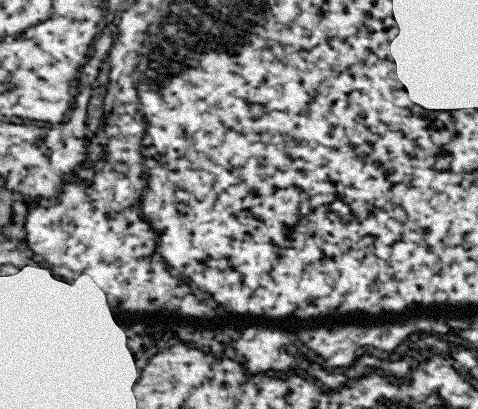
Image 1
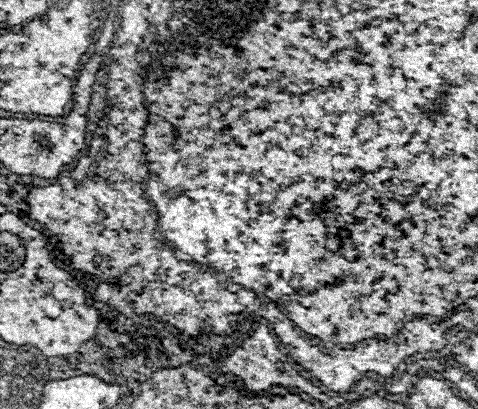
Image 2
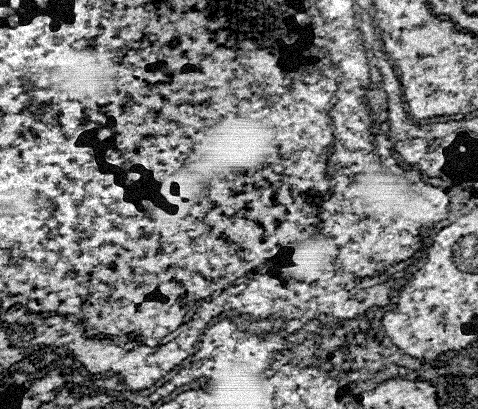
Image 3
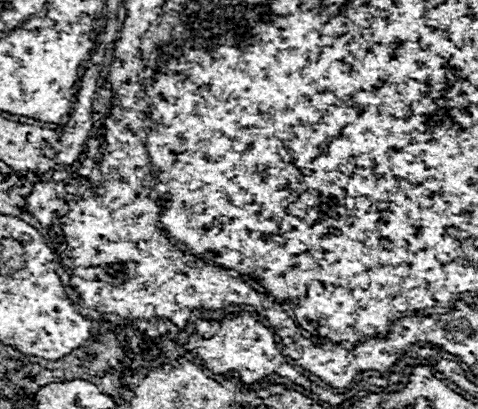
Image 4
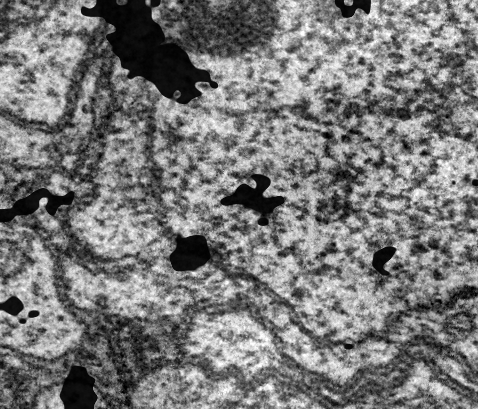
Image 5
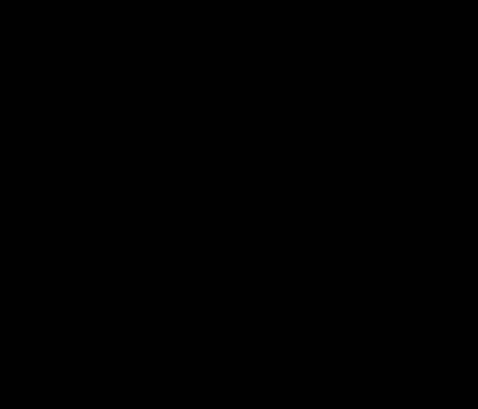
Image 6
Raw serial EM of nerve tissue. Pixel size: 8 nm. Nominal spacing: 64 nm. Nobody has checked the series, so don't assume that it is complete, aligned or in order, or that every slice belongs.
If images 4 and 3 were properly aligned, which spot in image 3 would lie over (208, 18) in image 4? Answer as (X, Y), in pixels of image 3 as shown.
(269, 18)

